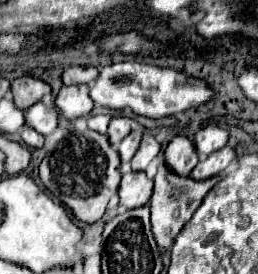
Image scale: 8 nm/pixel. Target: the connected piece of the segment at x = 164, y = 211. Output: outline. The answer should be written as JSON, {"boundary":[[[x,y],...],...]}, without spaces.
{"boundary":[[[158,166],[158,174],[154,178],[154,194],[150,198],[150,212],[152,212],[152,232],[156,238],[156,244],[160,252],[170,250],[176,234],[182,230],[182,226],[192,218],[194,210],[200,206],[202,198],[210,192],[210,188],[218,182],[220,178],[214,176],[214,180],[204,180],[204,182],[194,182],[190,178],[174,176],[172,172],[166,172],[166,166]]]}

